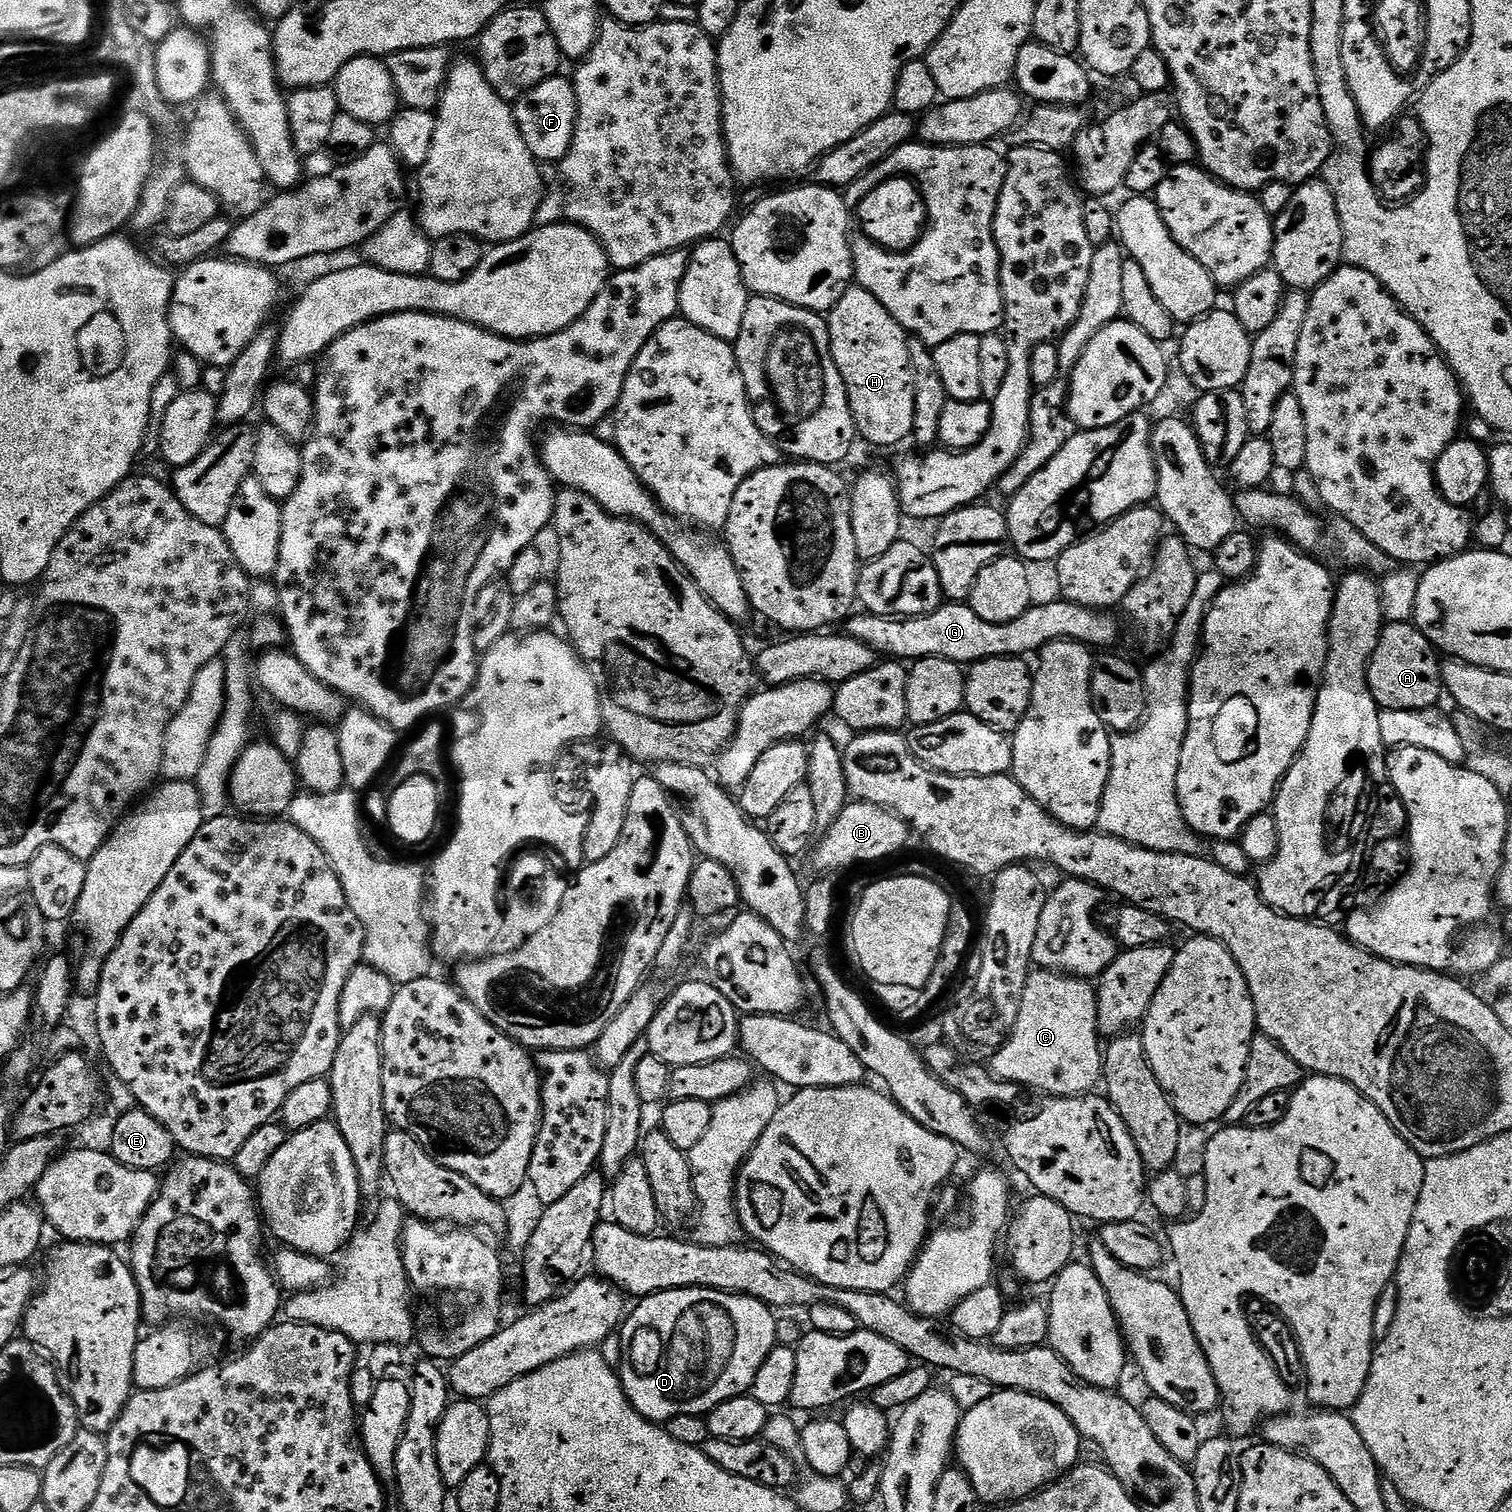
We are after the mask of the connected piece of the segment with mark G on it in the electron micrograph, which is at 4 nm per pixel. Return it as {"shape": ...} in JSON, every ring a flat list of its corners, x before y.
{"shape":[[1063,598,1055,599,1049,604,1033,603,1026,614,1022,614,1022,618,1001,624,978,618,978,614,974,614,967,602,945,602,930,614,907,618,852,614,846,621,846,632,847,635,858,638,858,642,866,642,866,646,896,662,946,658,961,666,971,666,979,660,1003,656,1028,658,1031,652,1032,655,1039,653,1041,648,1055,640,1073,640,1087,644,1093,650,1111,649,1108,647,1120,636,1120,624,1112,617,1111,611,1078,606]]}

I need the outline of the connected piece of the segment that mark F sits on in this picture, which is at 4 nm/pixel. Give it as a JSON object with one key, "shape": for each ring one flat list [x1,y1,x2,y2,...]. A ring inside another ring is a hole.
{"shape":[[564,74,550,77,515,101,514,111,522,138,526,138,526,146,530,146,537,161,563,160,570,150,576,129,576,95,571,79,567,75,564,77]]}

